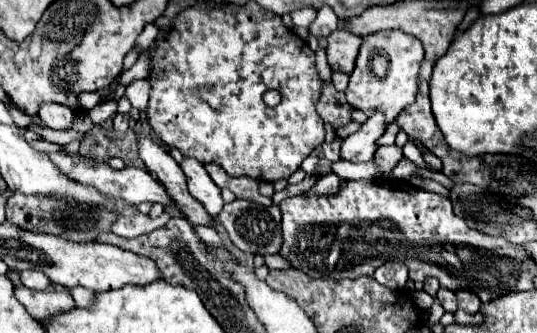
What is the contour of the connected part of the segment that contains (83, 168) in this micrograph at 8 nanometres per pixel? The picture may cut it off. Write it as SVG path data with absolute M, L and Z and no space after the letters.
M47 152L47 156L51 156L51 162L55 162L55 166L59 166L59 170L65 176L73 176L75 182L79 184L87 184L97 188L99 192L103 192L105 196L111 196L115 200L127 200L129 204L141 204L141 202L159 202L163 206L175 206L173 200L169 198L169 194L165 192L163 184L159 184L157 180L151 178L151 174L147 170L141 168L123 168L123 170L115 170L105 162L97 162L97 160L89 160L83 158L81 154L69 156L65 152Z

